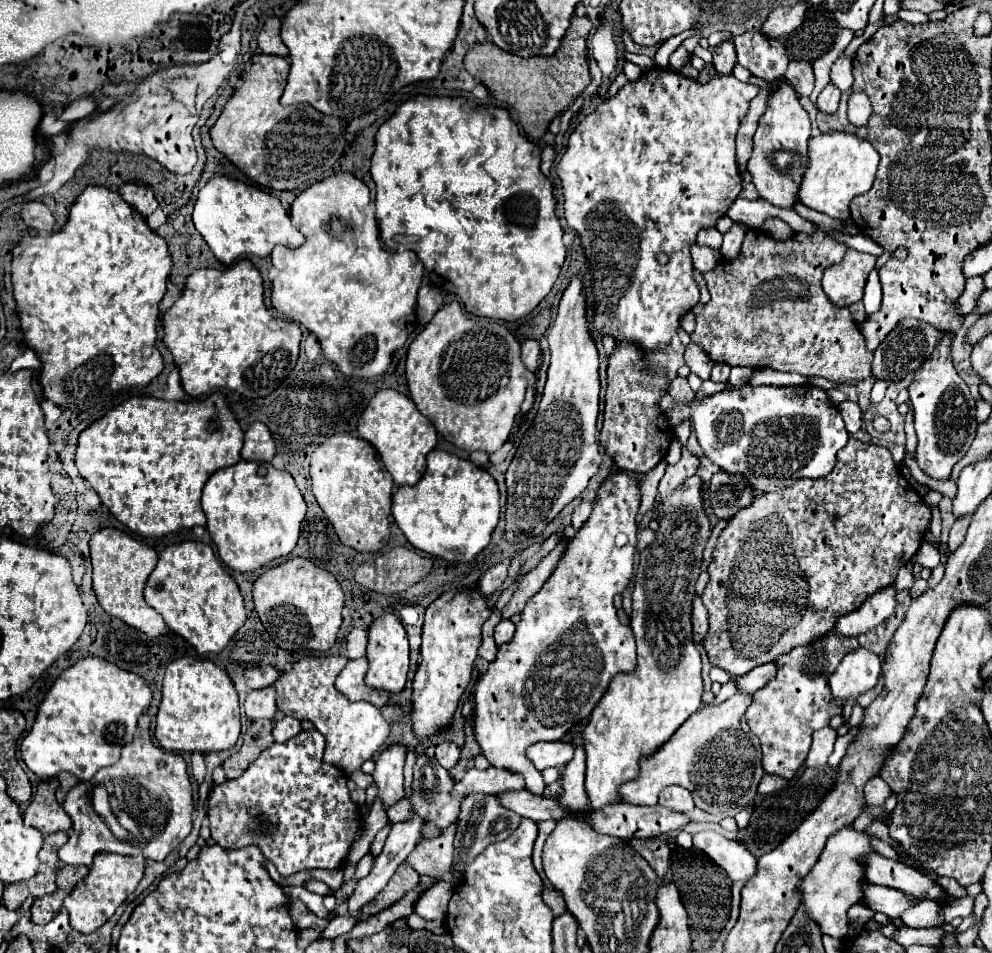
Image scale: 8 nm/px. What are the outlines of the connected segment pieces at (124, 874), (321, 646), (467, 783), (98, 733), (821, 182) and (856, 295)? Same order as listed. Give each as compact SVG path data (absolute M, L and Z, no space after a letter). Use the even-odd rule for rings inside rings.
M99 853L93 859L93 867L85 879L81 879L75 889L65 897L65 907L71 917L71 927L81 933L91 933L99 929L109 917L113 917L115 909L137 889L145 871L145 857L125 857L117 853Z
M301 557L267 569L253 583L253 603L265 631L271 635L277 647L291 653L329 651L335 645L337 631L341 627L343 599L345 597L337 579L329 571Z
M487 767L485 771L469 769L461 781L455 783L455 795L471 795L473 791L483 793L505 793L525 789L525 779L519 773L501 767Z
M85 657L77 661L73 667L65 669L47 691L43 703L39 705L37 719L29 735L21 741L21 759L25 761L29 771L33 771L39 779L51 779L57 777L61 771L69 771L77 775L79 781L87 781L101 767L119 761L121 747L133 739L137 719L151 705L151 697L153 697L151 689L139 675L123 671L113 663L107 663L105 659Z
M821 133L809 141L809 165L799 187L799 201L833 219L849 219L851 199L871 189L877 165L879 155L873 151L871 143L865 143L865 139L849 133Z
M849 249L841 263L825 269L821 285L825 295L839 307L849 307L863 297L863 287L869 271L875 267L875 257Z

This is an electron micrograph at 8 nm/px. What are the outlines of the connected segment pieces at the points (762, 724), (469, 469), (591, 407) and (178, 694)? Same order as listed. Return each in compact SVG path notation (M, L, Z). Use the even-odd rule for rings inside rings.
M827 633L807 645L797 645L787 655L775 659L777 677L773 677L765 687L753 693L753 701L745 711L745 719L751 731L761 741L761 763L765 773L791 779L807 759L811 735L817 729L829 725L829 719L833 715L843 713L843 703L839 699L833 699L831 689L827 687L827 679L833 675L839 659L855 647L859 647L857 637Z
M445 451L427 455L427 469L415 487L399 487L393 495L393 519L407 541L445 561L473 561L491 539L499 523L499 489L495 479L471 461Z
M579 275L563 291L557 319L547 333L551 363L539 411L523 435L505 473L507 511L505 539L517 543L521 535L537 537L561 509L587 487L601 463L595 421L599 415L599 353L587 325L587 299Z
M181 657L181 659L175 659L171 665L167 665L167 671L163 677L163 699L161 699L157 723L155 723L155 739L163 749L189 751L189 753L225 751L237 743L239 731L241 731L241 723L239 723L237 691L223 669L215 667L211 661L197 661L193 657Z

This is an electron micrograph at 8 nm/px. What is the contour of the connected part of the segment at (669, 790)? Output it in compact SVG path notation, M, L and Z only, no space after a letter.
M665 787L659 795L659 805L671 809L671 811L691 811L695 807L691 793L683 787Z

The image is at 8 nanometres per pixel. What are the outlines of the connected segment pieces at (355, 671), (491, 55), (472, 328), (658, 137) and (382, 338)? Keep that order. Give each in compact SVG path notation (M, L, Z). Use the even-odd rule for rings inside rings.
M355 659L349 661L347 667L339 673L335 687L351 701L369 701L375 707L383 707L389 703L389 693L371 689L365 685L365 671L367 671L367 659Z
M573 17L571 27L567 29L563 41L561 41L561 57L535 57L535 59L523 59L505 51L499 51L493 43L477 43L471 51L465 55L465 69L483 83L489 93L501 101L513 107L521 121L527 119L531 111L537 113L541 131L547 129L547 125L559 117L591 83L589 77L589 61L587 61L587 35L591 31L591 21L587 17Z
M457 301L443 305L425 329L411 341L405 375L415 407L429 419L439 435L463 451L497 451L509 439L527 387L525 369L519 357L519 343L513 333L497 321L465 315Z
M653 67L649 71L645 71L641 75L639 81L627 83L623 89L619 89L619 93L607 101L603 101L595 113L587 115L579 127L569 135L569 145L557 165L557 175L563 183L563 193L565 193L565 219L569 223L569 227L573 227L583 241L583 249L589 257L589 269L591 269L591 283L593 283L593 295L595 295L595 329L601 335L613 335L617 341L633 341L637 343L643 353L651 353L653 349L657 349L657 345L663 345L665 341L669 341L677 329L679 329L679 319L691 311L695 307L695 303L699 301L699 287L695 283L693 277L693 265L691 265L691 245L697 239L697 233L701 229L709 229L715 227L717 219L723 217L727 213L727 209L731 207L731 203L737 199L737 195L741 193L741 173L735 161L735 133L739 129L741 119L745 117L747 109L749 109L749 101L759 93L757 85L749 85L749 83L741 83L737 81L733 75L727 77L713 77L709 83L699 85L693 79L683 77L677 71L671 69L659 69ZM657 253L667 253L669 255L669 263L661 265L657 261Z
M335 173L319 183L313 183L309 189L305 189L303 193L299 193L295 197L295 201L291 203L289 215L293 225L305 235L305 243L297 249L285 249L285 247L275 247L271 251L271 263L273 263L273 271L271 271L271 305L275 311L279 311L283 317L291 319L291 321L299 321L303 327L307 327L313 335L317 335L317 341L321 345L321 351L325 355L327 361L335 363L337 369L343 375L351 375L351 377L361 377L361 379L371 379L377 375L383 375L389 365L391 365L391 357L397 349L401 349L409 337L409 333L413 331L413 321L415 321L415 305L417 305L417 291L423 279L423 263L419 263L417 255L413 251L401 251L401 253L389 253L383 251L381 243L379 243L379 231L377 231L377 221L375 221L375 213L369 207L369 189L363 181L359 181L355 175L351 173Z

